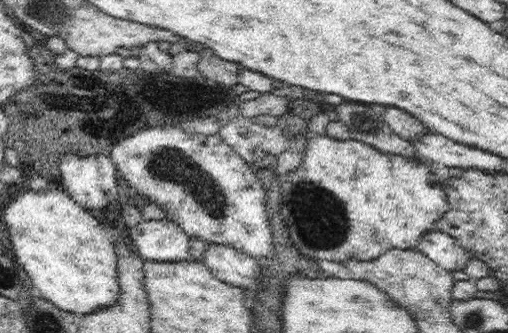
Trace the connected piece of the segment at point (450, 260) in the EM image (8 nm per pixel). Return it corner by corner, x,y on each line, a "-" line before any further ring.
443,231
425,233
414,250
420,251
449,272
462,271
471,260
460,243

